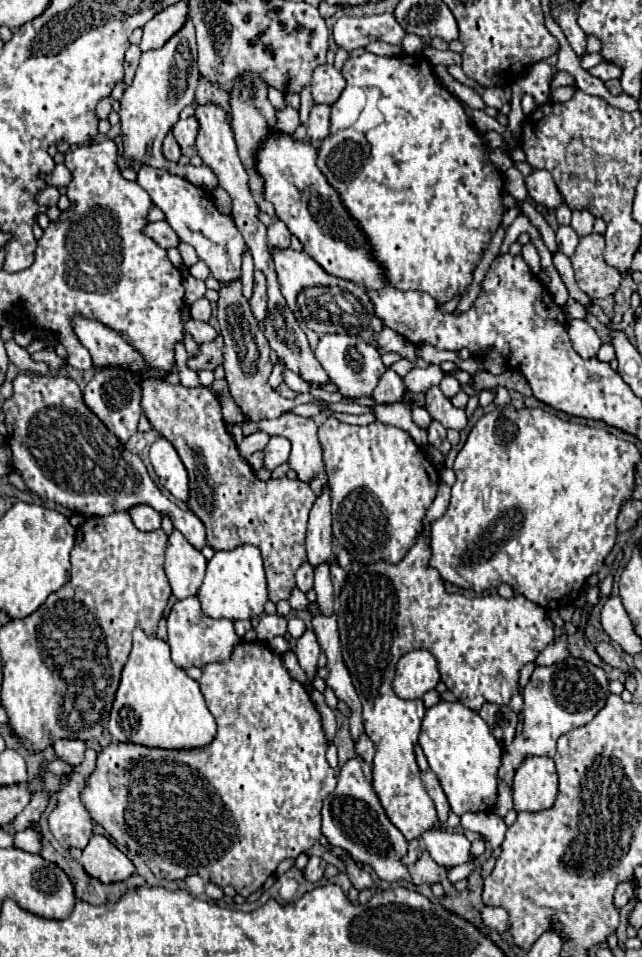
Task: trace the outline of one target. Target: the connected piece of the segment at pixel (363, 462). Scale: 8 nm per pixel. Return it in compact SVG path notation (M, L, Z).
M328 417L328 421L318 429L318 437L324 449L326 475L332 489L332 533L338 543L362 563L398 563L414 545L416 537L422 533L422 523L428 507L438 491L438 473L434 465L426 459L426 455L418 449L414 439L392 425L384 425L380 421L358 427L340 423L336 417Z

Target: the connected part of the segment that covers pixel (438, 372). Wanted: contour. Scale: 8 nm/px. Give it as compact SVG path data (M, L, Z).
M430 365L426 369L414 367L406 377L404 377L404 385L408 391L422 391L426 393L432 385L438 385L440 379L444 377L440 365Z

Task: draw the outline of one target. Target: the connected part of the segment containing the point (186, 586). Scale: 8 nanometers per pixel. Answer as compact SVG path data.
M180 531L168 535L166 545L166 575L176 599L186 599L198 593L198 587L204 579L206 559L194 549Z

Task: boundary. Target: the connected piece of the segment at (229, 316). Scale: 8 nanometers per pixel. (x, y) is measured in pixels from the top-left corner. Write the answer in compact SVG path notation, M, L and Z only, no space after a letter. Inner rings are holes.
M234 279L232 283L220 283L218 291L218 323L220 323L220 335L224 339L224 369L226 369L226 379L230 383L230 393L236 405L242 409L244 417L250 421L260 421L260 419L272 419L274 415L280 413L280 409L292 409L298 403L290 399L282 399L274 389L264 389L268 381L264 379L264 365L272 365L270 361L270 345L254 319L250 305L246 297L242 295L242 281ZM264 397L268 401L264 403ZM268 411L274 415L268 415Z

